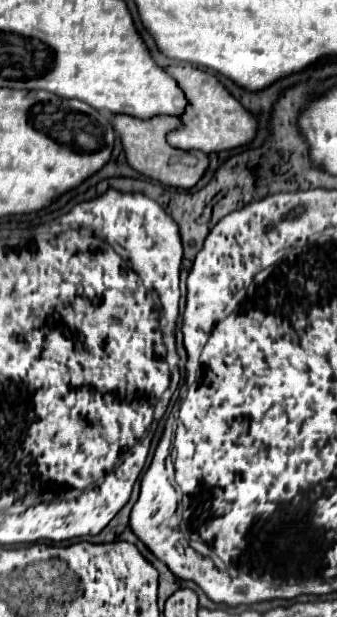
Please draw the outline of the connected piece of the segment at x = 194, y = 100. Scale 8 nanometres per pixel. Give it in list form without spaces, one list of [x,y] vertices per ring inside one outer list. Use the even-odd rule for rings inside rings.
[[[189,64],[169,66],[165,68],[165,72],[177,82],[187,98],[187,108],[179,116],[181,126],[167,134],[167,142],[171,146],[181,150],[201,150],[209,154],[237,148],[241,144],[247,144],[255,136],[257,122],[253,120],[253,116],[225,90],[225,86],[213,74]]]

